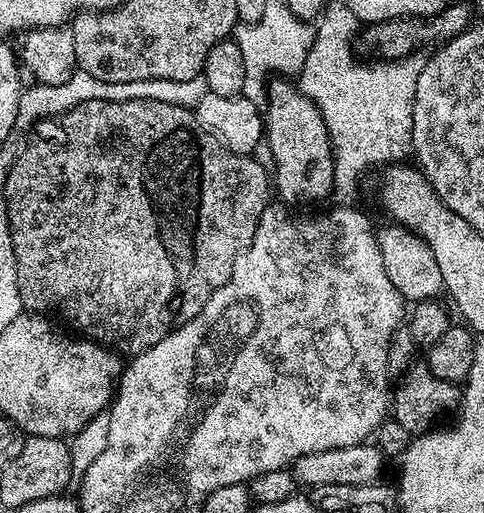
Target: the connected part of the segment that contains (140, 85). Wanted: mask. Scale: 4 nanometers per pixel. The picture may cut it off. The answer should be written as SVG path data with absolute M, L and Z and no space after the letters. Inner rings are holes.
M76 72L66 83L54 83L53 85L42 85L32 83L20 94L20 115L18 118L21 126L35 126L36 122L63 113L66 109L73 109L87 101L129 101L130 99L142 99L143 101L158 101L170 103L174 106L193 108L208 92L208 85L203 76L188 80L162 80L135 81L134 83L106 83L102 79L94 79L89 73Z

